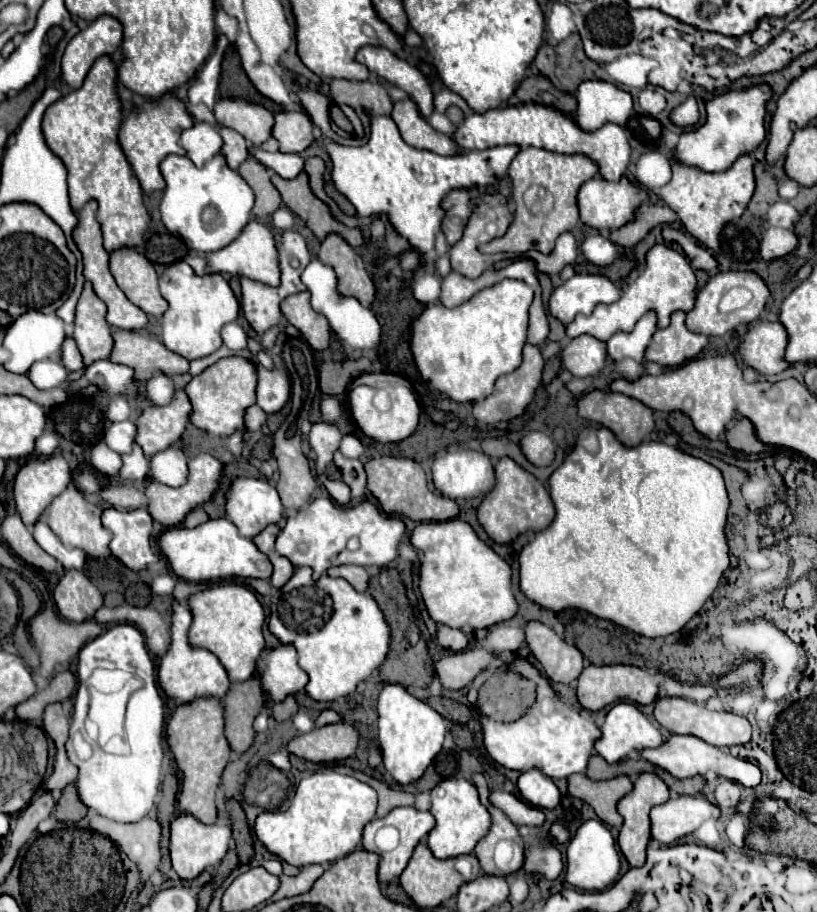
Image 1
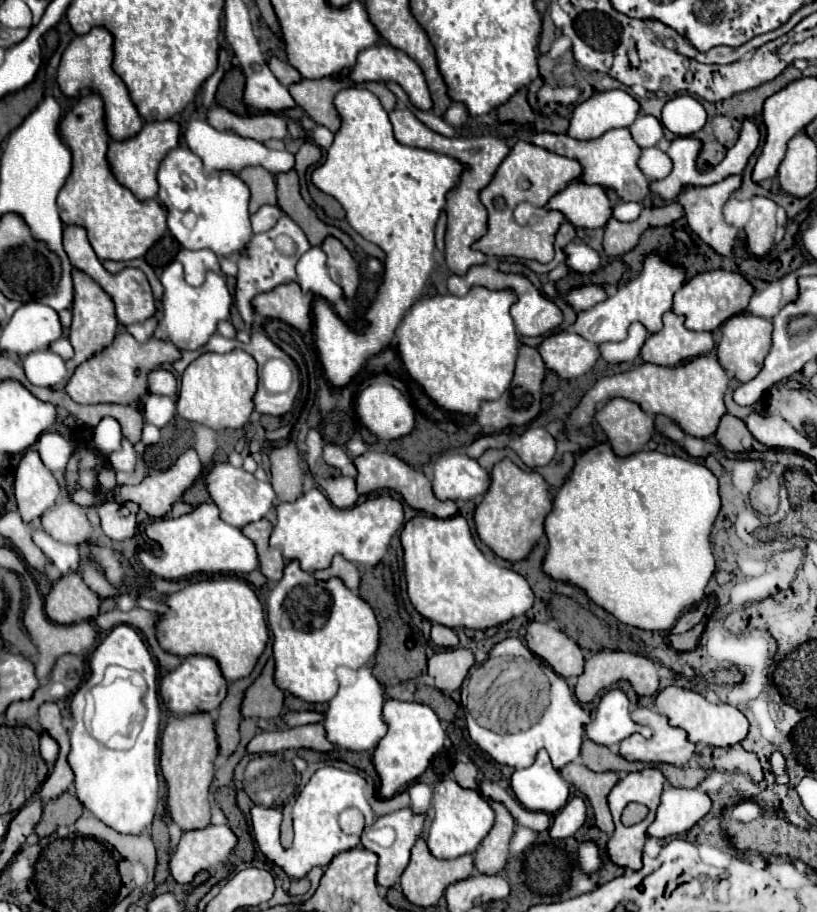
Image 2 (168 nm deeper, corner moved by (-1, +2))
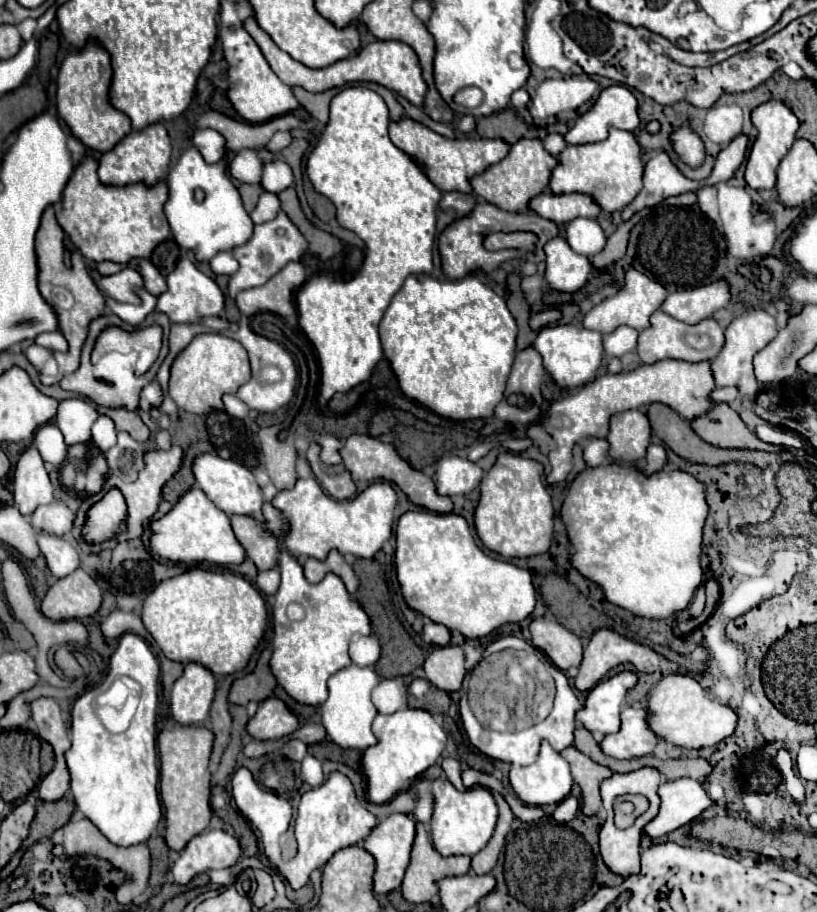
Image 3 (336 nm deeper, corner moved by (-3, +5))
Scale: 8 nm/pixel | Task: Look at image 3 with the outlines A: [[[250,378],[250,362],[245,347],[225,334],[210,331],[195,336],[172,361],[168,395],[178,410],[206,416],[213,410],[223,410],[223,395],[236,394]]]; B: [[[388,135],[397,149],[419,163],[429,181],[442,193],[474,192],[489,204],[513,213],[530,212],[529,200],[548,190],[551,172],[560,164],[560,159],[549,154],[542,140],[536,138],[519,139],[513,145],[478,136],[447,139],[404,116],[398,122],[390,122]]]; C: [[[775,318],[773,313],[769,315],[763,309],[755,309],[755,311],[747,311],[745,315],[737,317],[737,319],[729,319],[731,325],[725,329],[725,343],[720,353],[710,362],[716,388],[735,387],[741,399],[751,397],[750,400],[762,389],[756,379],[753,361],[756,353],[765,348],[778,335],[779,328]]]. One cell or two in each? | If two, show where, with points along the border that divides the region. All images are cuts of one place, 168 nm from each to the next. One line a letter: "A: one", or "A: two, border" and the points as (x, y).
A: one
B: two, border (510, 145), (506, 155), (501, 160), (491, 164), (469, 180), (473, 191)
C: one

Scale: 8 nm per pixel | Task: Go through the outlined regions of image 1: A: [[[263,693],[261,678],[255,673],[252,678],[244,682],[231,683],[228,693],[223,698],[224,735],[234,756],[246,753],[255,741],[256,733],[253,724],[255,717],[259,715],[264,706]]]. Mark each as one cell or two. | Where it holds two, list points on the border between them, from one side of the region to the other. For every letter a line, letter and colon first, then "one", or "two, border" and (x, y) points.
A: one

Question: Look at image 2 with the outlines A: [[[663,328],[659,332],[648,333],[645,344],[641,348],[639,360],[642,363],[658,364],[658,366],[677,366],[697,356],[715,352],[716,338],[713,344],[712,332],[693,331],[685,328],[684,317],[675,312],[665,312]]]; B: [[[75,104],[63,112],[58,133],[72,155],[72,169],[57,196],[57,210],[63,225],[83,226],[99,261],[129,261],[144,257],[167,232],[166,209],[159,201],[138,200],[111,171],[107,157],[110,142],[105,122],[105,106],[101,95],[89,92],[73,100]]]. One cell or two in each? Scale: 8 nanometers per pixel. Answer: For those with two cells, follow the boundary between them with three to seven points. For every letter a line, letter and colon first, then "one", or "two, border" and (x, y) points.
A: one
B: one

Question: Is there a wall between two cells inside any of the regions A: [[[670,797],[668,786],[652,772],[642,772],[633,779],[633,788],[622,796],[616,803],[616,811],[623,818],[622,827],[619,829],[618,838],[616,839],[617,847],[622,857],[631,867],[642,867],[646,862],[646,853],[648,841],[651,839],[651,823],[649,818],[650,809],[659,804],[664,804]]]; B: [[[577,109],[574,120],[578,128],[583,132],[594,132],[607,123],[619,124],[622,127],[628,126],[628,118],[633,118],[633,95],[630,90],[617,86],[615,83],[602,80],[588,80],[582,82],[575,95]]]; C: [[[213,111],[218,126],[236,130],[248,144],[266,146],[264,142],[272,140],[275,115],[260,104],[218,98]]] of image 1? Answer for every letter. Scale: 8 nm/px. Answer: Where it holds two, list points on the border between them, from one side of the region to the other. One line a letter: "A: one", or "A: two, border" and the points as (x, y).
A: one
B: one
C: one

